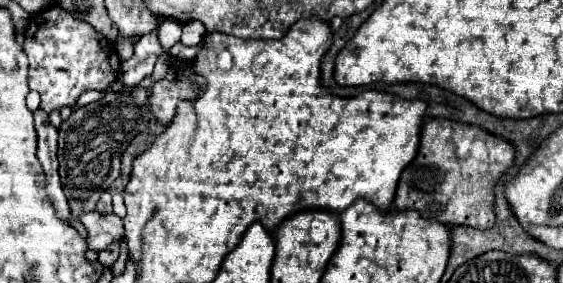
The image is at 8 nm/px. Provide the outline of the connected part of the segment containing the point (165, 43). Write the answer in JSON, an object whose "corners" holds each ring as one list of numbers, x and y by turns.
{"corners":[[164,19,158,27,158,43,162,51,168,53,180,41,180,35,182,35,182,25,174,19]]}

